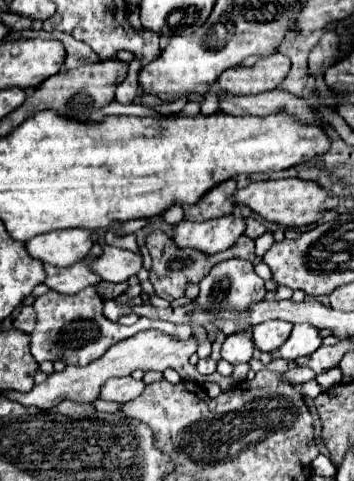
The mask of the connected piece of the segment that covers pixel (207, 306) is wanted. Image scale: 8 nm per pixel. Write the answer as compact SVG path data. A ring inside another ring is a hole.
M231 259L227 263L219 263L215 269L211 269L211 273L199 285L201 285L199 297L195 301L183 305L183 307L159 309L159 307L153 307L153 305L120 305L113 299L104 301L103 314L111 321L118 321L123 315L129 313L139 313L139 315L145 315L149 319L161 319L161 321L171 321L171 323L189 323L189 317L191 315L201 315L201 317L215 317L215 319L235 321L239 325L239 331L245 333L249 329L249 323L247 323L247 311L249 311L249 307L253 303L263 301L263 297L265 297L263 279L253 271L253 265L249 261L243 261L243 259ZM219 283L225 285L223 287L223 293L215 291ZM219 295L223 295L221 301L219 301Z

